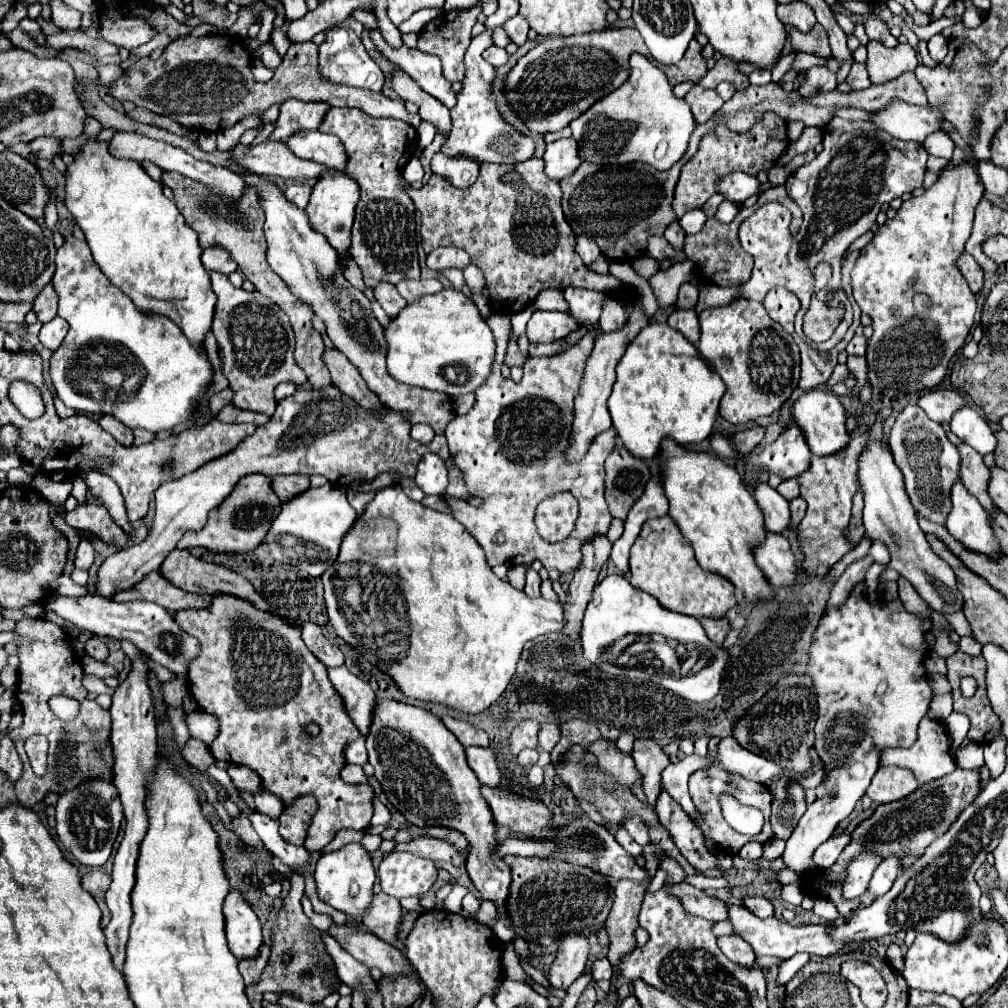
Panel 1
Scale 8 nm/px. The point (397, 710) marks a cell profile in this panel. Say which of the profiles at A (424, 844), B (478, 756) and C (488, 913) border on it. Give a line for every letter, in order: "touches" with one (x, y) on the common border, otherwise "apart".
A: touches (468, 854)
B: touches (470, 768)
C: touches (496, 906)

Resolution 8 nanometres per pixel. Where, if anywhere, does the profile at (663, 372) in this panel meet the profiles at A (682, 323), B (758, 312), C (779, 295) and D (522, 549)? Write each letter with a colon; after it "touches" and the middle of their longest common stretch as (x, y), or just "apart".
A: touches (680, 332)
B: touches (716, 374)
C: apart
D: touches (616, 433)

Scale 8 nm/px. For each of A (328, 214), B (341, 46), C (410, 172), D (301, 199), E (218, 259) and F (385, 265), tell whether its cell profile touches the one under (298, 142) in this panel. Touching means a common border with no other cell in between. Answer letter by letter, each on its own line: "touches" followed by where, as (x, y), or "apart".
A: touches (335, 169)
B: apart
C: apart
D: apart
E: apart
F: touches (340, 142)

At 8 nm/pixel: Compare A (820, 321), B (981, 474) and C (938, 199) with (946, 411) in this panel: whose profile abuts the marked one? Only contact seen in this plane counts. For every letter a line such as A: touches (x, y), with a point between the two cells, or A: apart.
A: apart
B: apart
C: touches (928, 389)

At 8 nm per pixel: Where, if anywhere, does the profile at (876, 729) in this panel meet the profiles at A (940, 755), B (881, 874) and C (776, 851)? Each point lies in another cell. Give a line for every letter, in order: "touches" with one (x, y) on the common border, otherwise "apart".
A: touches (894, 747)
B: apart
C: touches (784, 848)

